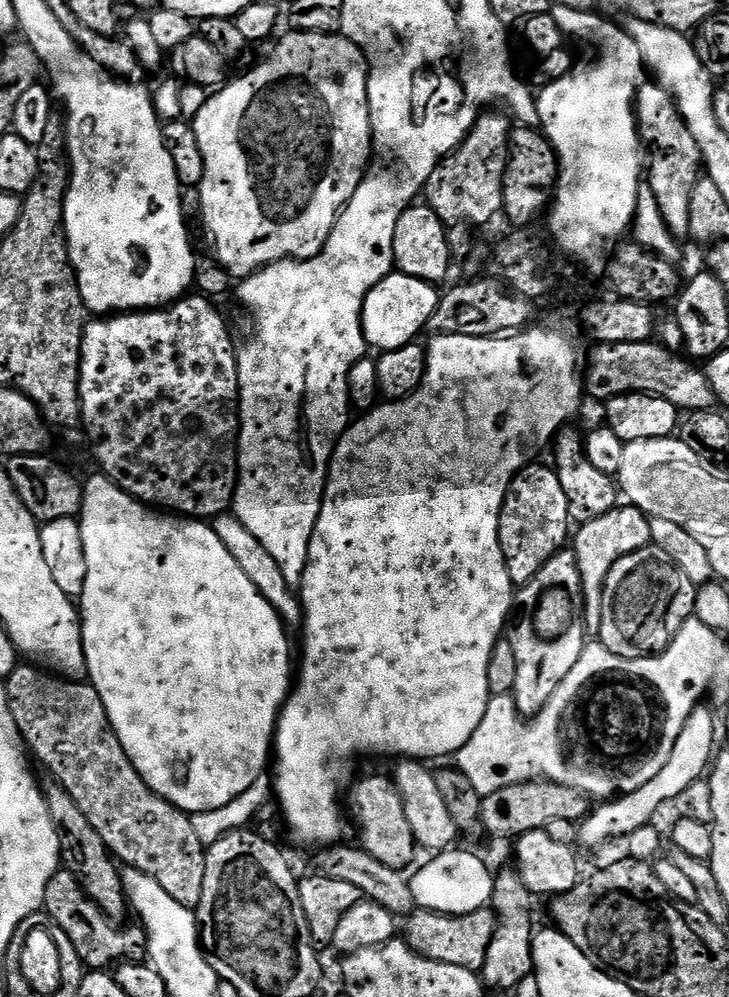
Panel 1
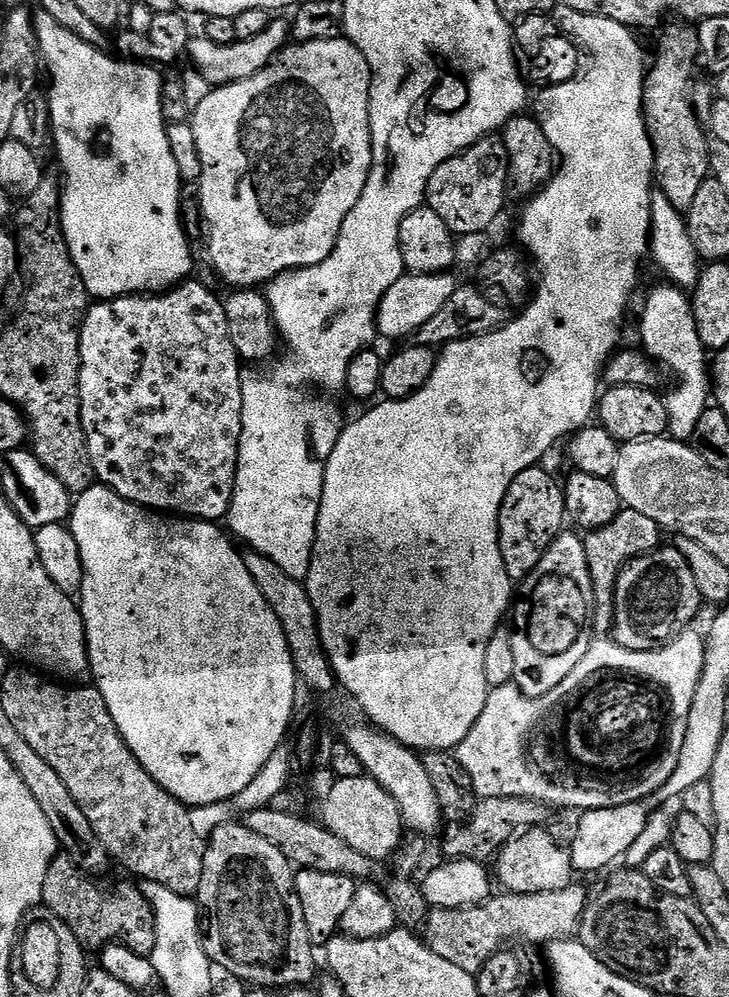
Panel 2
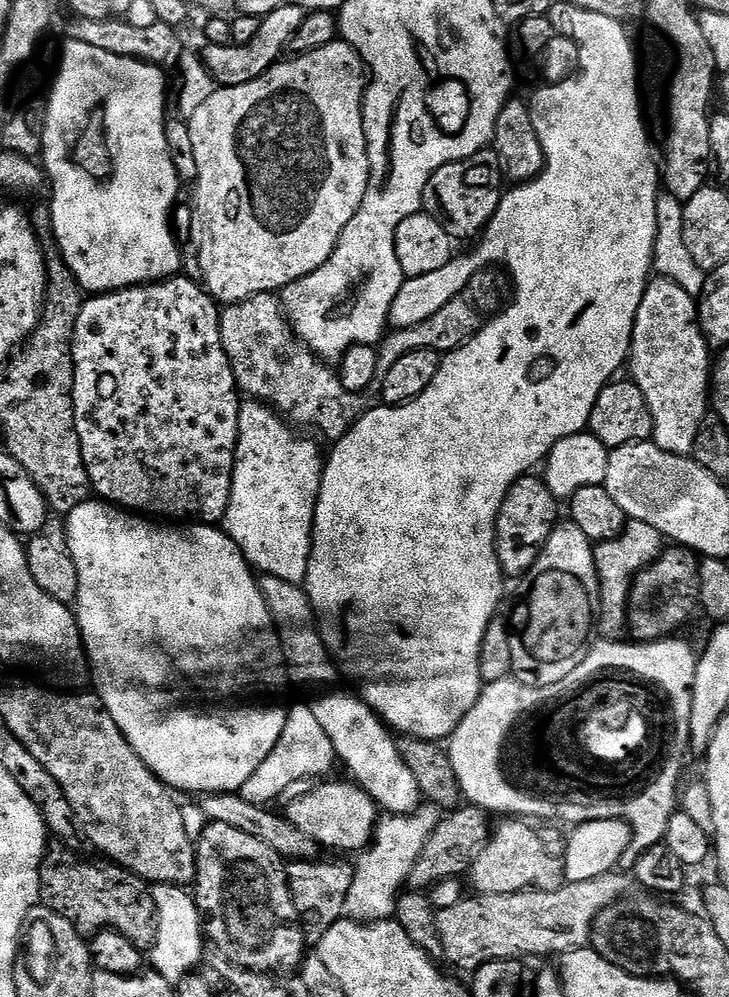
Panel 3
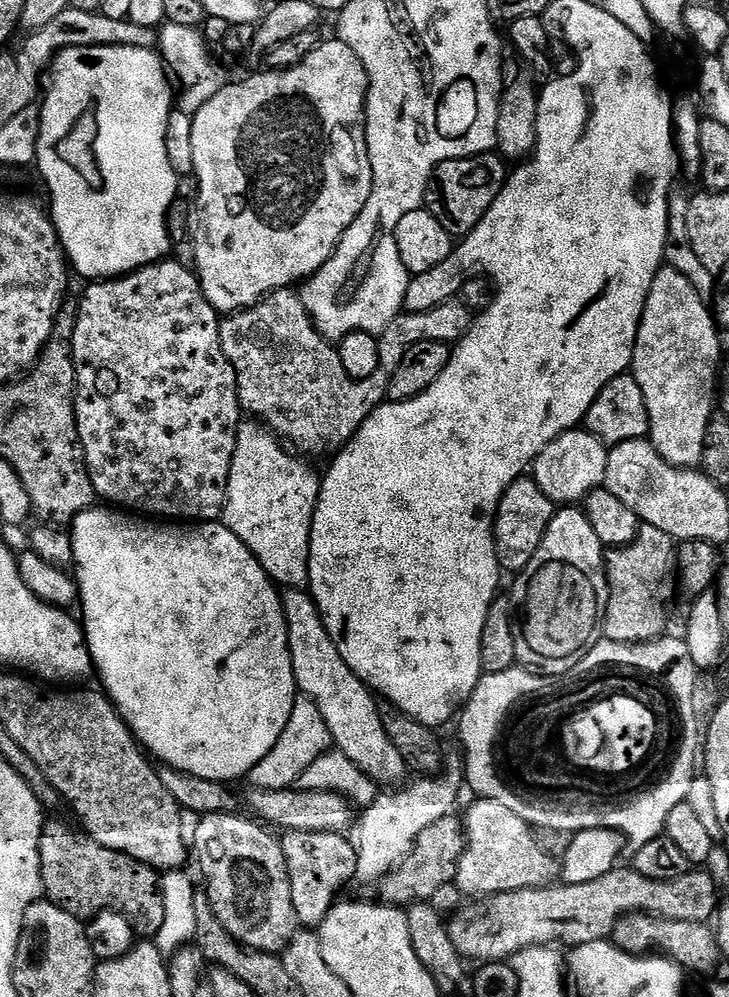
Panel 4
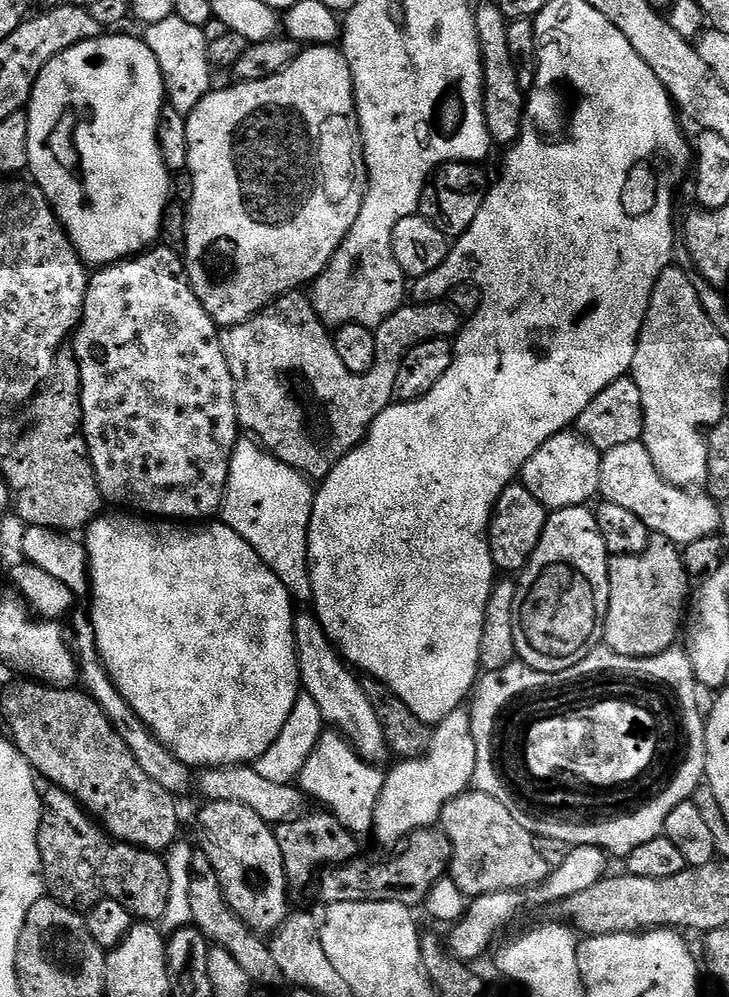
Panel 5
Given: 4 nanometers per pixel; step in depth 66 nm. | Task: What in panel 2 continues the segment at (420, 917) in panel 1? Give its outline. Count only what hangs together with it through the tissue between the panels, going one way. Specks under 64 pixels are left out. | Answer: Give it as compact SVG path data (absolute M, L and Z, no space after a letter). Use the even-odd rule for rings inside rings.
M573 882L562 890L550 890L538 894L499 895L489 895L483 904L470 904L466 908L432 908L422 929L424 943L428 945L430 950L434 950L434 954L438 954L438 958L446 958L446 962L454 962L454 966L458 966L462 970L479 974L495 952L511 945L513 941L525 940L528 944L547 946L553 944L555 940L566 940L575 937L580 930L580 919L584 913L584 907L590 899L590 892L587 892L580 885L580 882Z

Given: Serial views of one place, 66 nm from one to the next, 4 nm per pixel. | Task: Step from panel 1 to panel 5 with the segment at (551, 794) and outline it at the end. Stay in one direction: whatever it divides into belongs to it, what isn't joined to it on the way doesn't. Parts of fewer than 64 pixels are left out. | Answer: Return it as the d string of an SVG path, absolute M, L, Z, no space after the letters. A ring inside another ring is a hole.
M435 827L420 828L403 841L397 856L389 860L357 858L346 864L323 869L318 876L320 896L325 905L342 902L398 902L410 909L423 905L432 887L445 878L452 863L452 848L443 831Z

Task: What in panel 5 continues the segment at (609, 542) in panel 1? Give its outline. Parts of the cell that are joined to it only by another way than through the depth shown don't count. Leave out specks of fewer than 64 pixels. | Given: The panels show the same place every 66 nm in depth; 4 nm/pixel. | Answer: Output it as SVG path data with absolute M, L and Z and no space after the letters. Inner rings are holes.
M649 535L646 550L642 554L629 556L612 556L608 561L608 577L610 578L610 602L608 613L604 619L603 643L614 654L622 654L630 658L650 658L662 654L673 647L676 640L681 639L682 625L686 620L686 605L690 600L688 582L690 575L684 565L684 553L681 545L675 544L665 536Z

